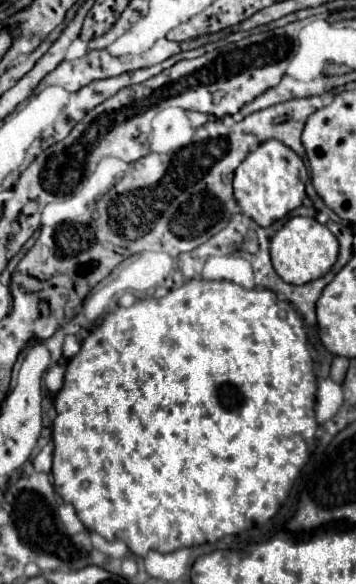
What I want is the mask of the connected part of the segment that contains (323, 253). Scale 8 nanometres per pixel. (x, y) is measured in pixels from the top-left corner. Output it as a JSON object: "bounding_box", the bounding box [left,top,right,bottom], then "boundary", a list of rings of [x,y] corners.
{"bounding_box":[271,217,337,285],"boundary":[[[291,217],[271,239],[271,261],[275,273],[291,285],[303,285],[323,277],[337,261],[337,237],[313,217]]]}

